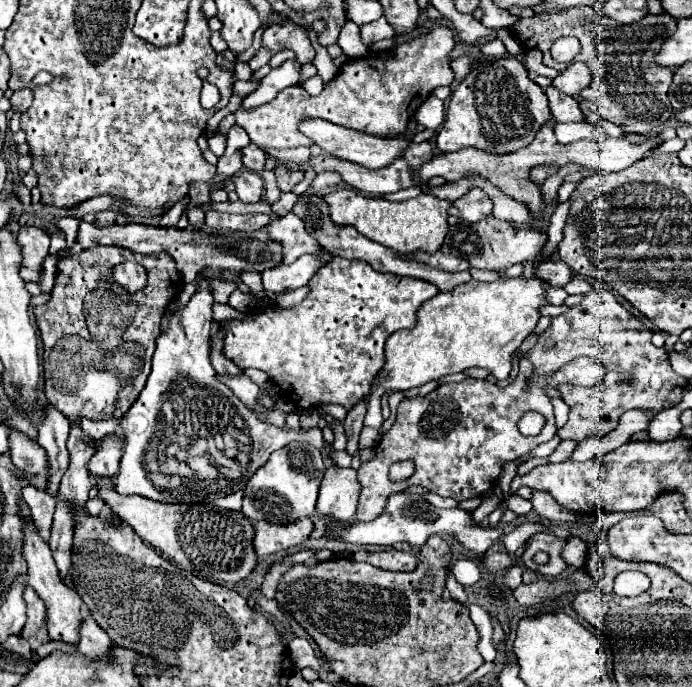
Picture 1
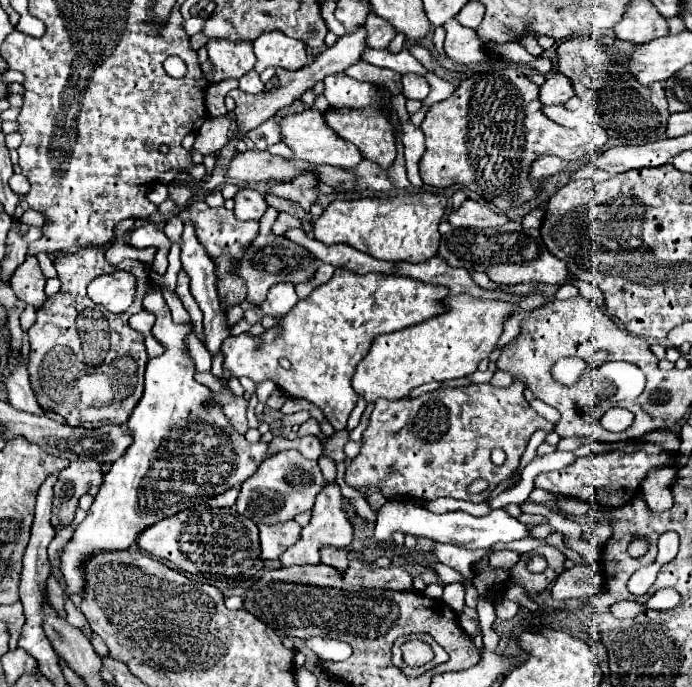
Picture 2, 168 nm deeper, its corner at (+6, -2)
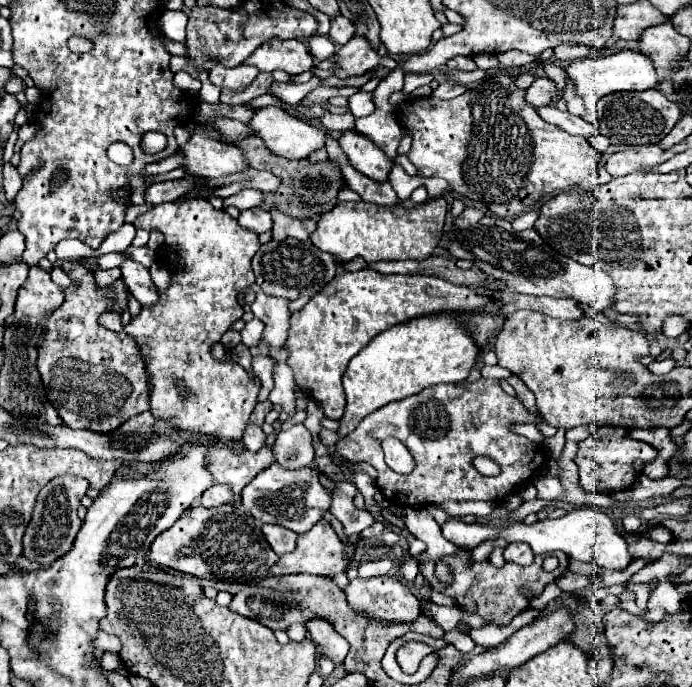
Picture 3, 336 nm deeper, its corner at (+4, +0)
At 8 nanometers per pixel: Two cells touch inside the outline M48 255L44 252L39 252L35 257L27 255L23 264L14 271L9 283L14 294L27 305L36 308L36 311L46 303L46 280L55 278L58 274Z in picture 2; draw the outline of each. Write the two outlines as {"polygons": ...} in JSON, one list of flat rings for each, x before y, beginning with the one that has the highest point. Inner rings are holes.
{"polygons":[[[39,252,35,257,38,260,38,266,40,266,42,270,42,275,45,276,46,279,51,279,57,277,56,267,53,264,53,261,49,259,49,254,44,252]],[[27,255,23,264,14,271,9,283,14,294,27,305,36,308,36,311,44,307,47,299,44,294,47,279,38,264,36,257]]]}

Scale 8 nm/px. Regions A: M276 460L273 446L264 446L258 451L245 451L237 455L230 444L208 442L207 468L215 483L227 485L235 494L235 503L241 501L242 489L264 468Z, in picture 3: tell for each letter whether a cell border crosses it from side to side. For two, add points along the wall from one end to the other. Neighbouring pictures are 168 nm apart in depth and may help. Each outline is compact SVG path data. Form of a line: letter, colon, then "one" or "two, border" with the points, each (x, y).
A: one

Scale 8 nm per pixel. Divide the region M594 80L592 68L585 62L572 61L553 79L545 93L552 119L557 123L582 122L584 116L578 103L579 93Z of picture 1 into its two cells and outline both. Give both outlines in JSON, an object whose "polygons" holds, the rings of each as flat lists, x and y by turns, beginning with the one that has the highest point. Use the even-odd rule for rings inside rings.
{"polygons":[[[572,61,553,79,552,85,569,96,577,97,582,90,592,84,592,80,594,80,594,76,589,64]],[[553,85,546,88,545,93,552,119,557,123,575,123,584,120,585,117,580,111,581,106,577,97,569,96]]]}

